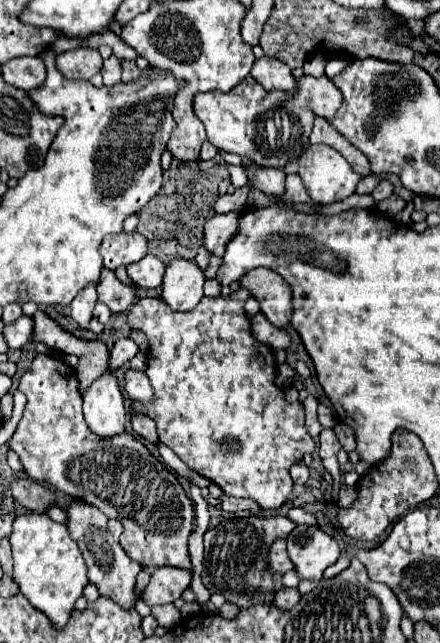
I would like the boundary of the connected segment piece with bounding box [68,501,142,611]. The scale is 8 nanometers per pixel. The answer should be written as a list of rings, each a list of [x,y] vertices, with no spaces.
[[[74,501],[68,507],[68,531],[72,535],[72,539],[78,543],[82,557],[86,561],[88,567],[88,579],[92,585],[98,587],[100,595],[112,599],[116,605],[120,605],[122,609],[130,611],[134,609],[138,595],[136,595],[136,575],[140,573],[140,563],[130,559],[124,549],[120,547],[120,543],[116,543],[112,539],[112,535],[108,533],[108,517],[96,509],[94,505],[86,505],[84,501]]]

